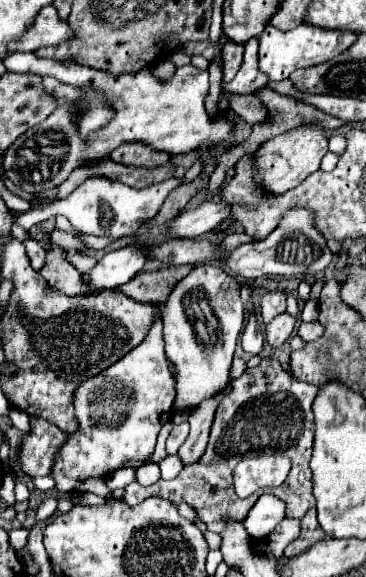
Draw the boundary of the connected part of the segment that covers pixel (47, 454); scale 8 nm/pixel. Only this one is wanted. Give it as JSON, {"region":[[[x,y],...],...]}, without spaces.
{"region":[[[39,417],[31,419],[31,433],[23,441],[19,465],[31,477],[43,477],[53,471],[53,463],[59,447],[67,441],[67,433],[43,421]]]}

